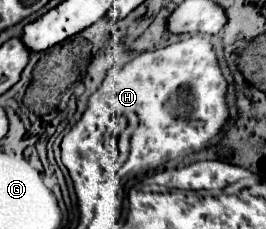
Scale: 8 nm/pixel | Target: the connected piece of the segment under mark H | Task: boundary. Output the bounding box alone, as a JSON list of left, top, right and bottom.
[62,36,230,202]

